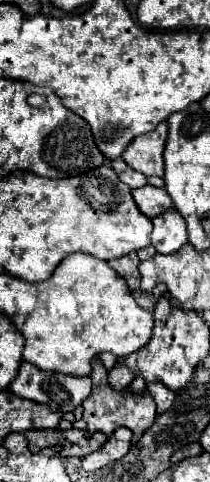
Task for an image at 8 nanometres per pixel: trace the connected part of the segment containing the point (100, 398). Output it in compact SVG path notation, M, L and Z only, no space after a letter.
M95 357L93 359L93 391L91 395L81 403L83 405L83 419L87 421L87 431L89 433L105 433L111 435L117 427L127 427L133 431L133 441L137 441L145 429L149 429L157 417L155 413L155 401L153 397L147 393L145 381L141 377L137 377L127 391L115 391L111 389L111 385L107 383L107 369L103 367L103 363Z

